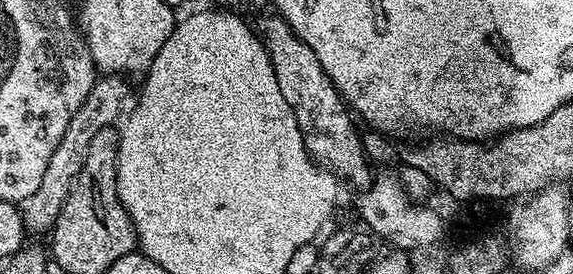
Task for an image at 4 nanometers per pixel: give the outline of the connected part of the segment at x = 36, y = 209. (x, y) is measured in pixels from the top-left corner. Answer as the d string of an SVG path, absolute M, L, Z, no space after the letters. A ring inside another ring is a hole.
M104 74L96 78L89 97L85 97L73 121L69 121L65 137L61 137L57 149L53 149L53 157L49 157L49 166L45 169L45 177L41 177L41 185L37 185L37 193L33 193L33 197L29 197L27 202L22 204L23 225L30 234L32 231L35 235L46 236L55 226L71 187L81 173L81 165L85 165L85 153L89 153L89 141L93 141L97 129L112 126L116 122L114 119L118 120L124 114L123 102L127 99L127 87L123 83L126 82L118 75Z

